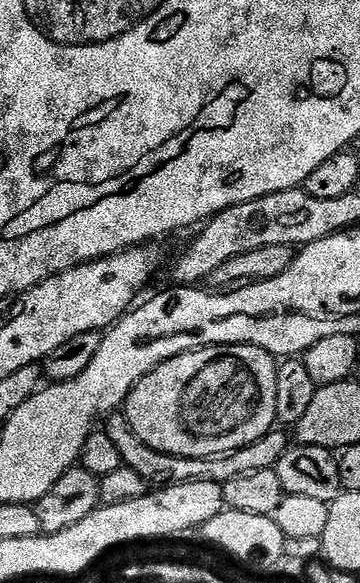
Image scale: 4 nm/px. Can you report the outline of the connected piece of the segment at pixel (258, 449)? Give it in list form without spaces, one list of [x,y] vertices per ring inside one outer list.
[[[123,412],[109,414],[106,419],[106,432],[110,440],[114,440],[118,450],[122,452],[122,460],[125,466],[134,468],[152,488],[177,486],[178,484],[190,484],[191,482],[219,482],[221,484],[234,480],[234,476],[242,476],[259,470],[270,470],[276,467],[278,460],[290,449],[290,438],[283,429],[273,428],[266,436],[254,440],[246,450],[233,450],[230,454],[215,454],[213,458],[187,458],[186,456],[174,456],[166,452],[158,452],[130,428],[128,417]]]

